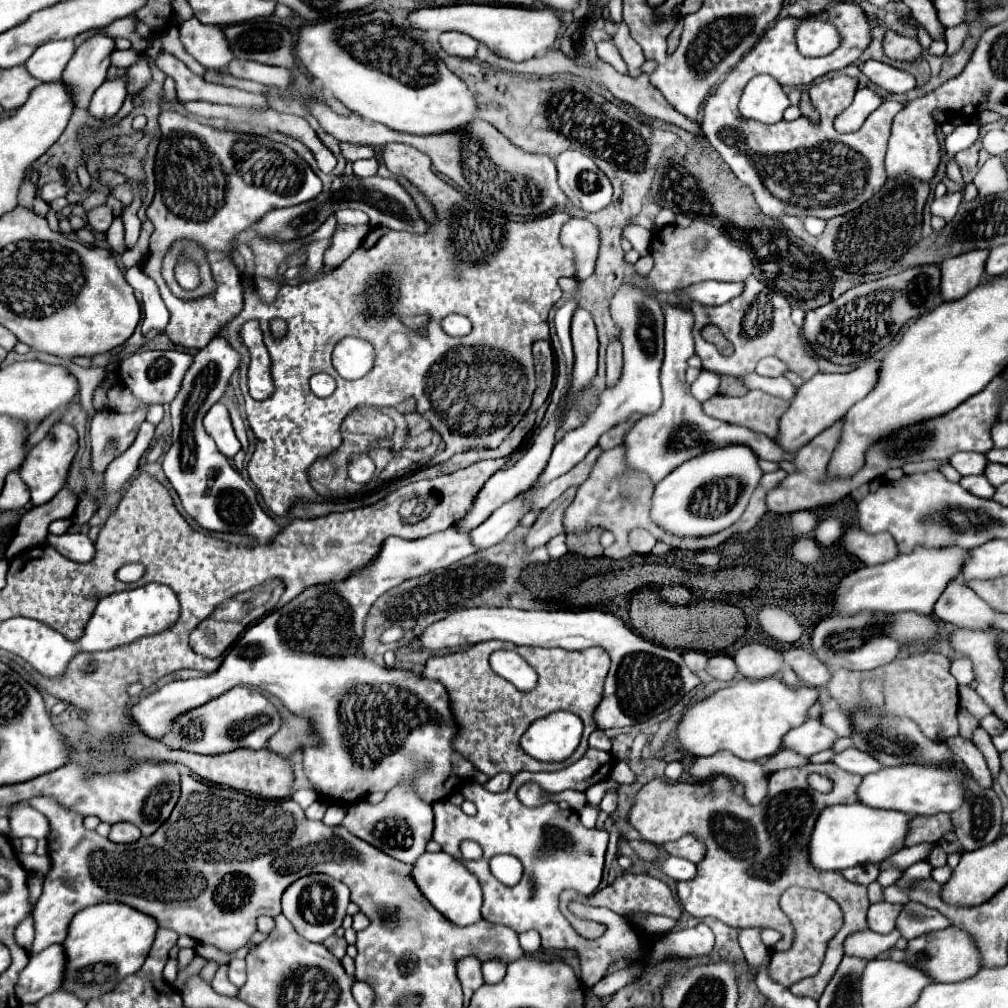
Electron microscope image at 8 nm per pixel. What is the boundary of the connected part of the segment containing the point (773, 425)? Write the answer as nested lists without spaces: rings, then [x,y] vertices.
[[[749,391],[743,397],[715,395],[703,403],[707,415],[765,433],[771,439],[777,435],[777,421],[787,407],[787,401],[775,399],[763,391]]]

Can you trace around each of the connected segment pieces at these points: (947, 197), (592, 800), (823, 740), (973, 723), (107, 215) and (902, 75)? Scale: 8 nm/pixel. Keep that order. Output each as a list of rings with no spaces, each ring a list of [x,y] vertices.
[[[957,191],[957,193],[945,193],[943,197],[935,198],[933,205],[931,205],[931,213],[943,217],[945,221],[953,219],[953,215],[955,215],[955,211],[957,211],[957,207],[959,207],[959,203],[962,201],[962,197],[961,191]]]
[[[611,778],[598,782],[586,790],[587,802],[593,805],[599,805],[608,790],[618,789],[619,786],[620,785]]]
[[[807,719],[801,727],[795,727],[783,737],[781,747],[809,757],[813,753],[829,749],[835,739],[837,735],[829,727],[823,727],[817,719]]]
[[[959,709],[959,727],[961,727],[961,737],[963,739],[971,739],[973,737],[973,731],[979,727],[979,721],[967,711],[967,709]]]
[[[99,205],[87,213],[87,223],[95,229],[105,233],[113,221],[113,211],[107,205]]]
[[[869,59],[863,67],[863,73],[879,87],[883,87],[889,93],[907,93],[915,89],[915,77],[907,71],[895,69],[883,61]]]

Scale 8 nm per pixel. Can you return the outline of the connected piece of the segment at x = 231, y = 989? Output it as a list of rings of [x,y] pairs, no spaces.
[[[221,965],[221,967],[217,969],[217,973],[215,973],[215,979],[213,979],[211,987],[213,987],[219,995],[237,997],[237,995],[239,995],[239,989],[237,989],[233,983],[229,983],[225,977],[227,977],[227,965]]]

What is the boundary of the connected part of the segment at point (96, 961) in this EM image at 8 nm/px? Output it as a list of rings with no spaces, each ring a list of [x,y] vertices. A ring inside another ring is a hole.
[[[99,903],[81,909],[73,917],[67,937],[61,943],[67,961],[61,989],[75,993],[83,1001],[113,991],[125,977],[141,969],[155,939],[155,931],[157,923],[149,915],[143,915],[125,903]]]

